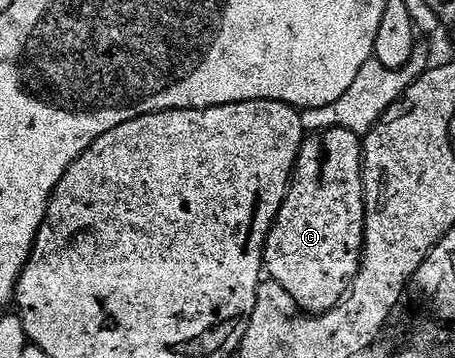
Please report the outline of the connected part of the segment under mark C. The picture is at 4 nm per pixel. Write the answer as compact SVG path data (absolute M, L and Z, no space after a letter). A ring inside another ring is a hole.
M322 129L319 133L306 136L297 156L297 167L293 171L289 193L285 197L285 202L281 204L281 210L278 211L277 218L273 220L273 226L269 229L269 234L265 240L263 269L268 280L283 287L283 291L287 291L287 295L291 295L291 299L295 299L295 303L303 313L316 315L334 309L340 301L345 300L345 294L353 288L355 275L361 269L361 249L365 245L365 192L361 178L361 143L362 138L358 134L346 129Z

